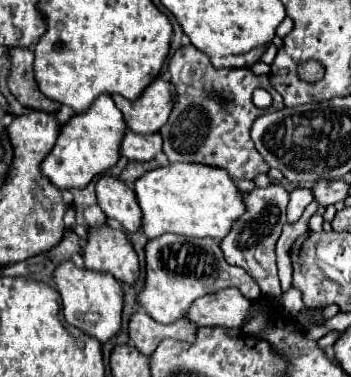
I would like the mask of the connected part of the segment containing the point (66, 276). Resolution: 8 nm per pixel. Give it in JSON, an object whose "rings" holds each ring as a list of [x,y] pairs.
{"rings":[[[63,261],[53,271],[55,289],[61,295],[61,307],[65,321],[83,333],[97,337],[101,343],[113,339],[121,327],[121,311],[123,311],[123,291],[121,283],[109,273],[99,273],[91,269],[79,269],[73,261]]]}

